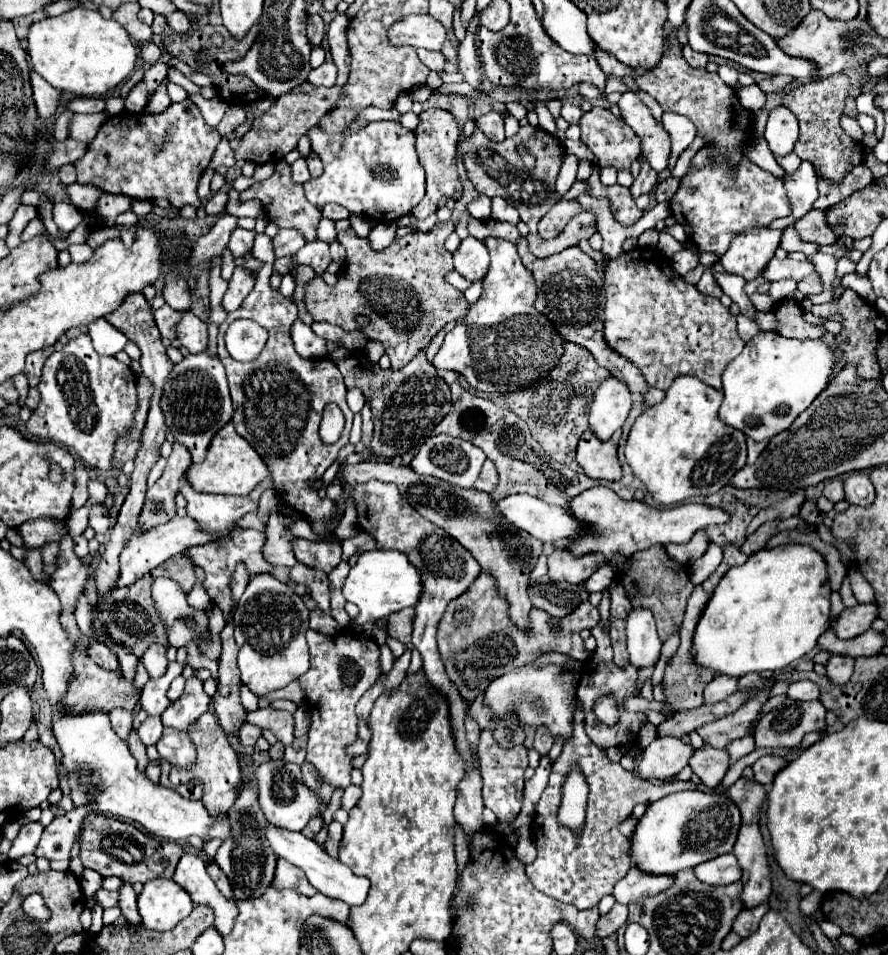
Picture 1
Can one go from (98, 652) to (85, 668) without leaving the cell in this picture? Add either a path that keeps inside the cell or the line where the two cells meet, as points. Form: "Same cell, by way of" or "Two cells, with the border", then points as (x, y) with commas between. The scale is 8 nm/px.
Two cells, with the border (85, 648), (87, 650), (87, 655), (99, 667), (101, 667), (101, 669), (111, 671), (120, 670)

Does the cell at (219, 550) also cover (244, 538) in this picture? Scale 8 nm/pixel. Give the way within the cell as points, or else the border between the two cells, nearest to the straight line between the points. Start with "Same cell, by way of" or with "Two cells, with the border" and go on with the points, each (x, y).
Same cell, by way of (240, 553)

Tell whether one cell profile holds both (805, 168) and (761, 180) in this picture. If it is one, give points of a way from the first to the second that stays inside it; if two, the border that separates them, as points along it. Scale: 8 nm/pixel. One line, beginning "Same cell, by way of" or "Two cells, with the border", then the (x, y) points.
Two cells, with the border (769, 226), (773, 221), (791, 215), (789, 198), (781, 179)

